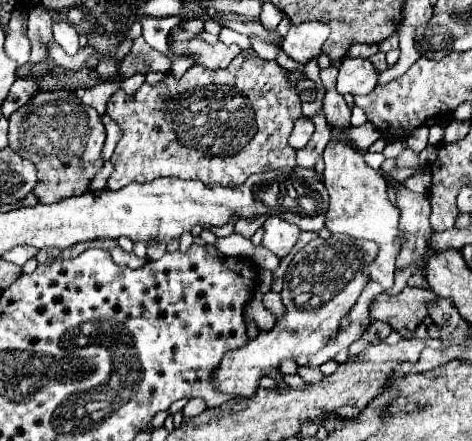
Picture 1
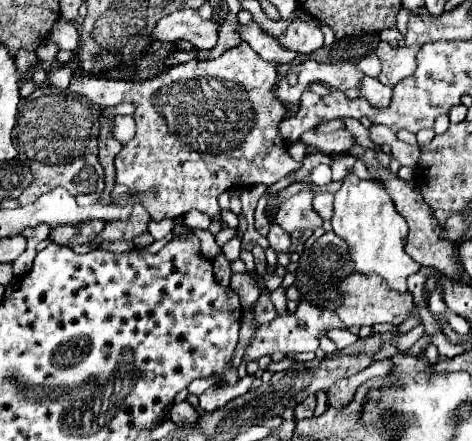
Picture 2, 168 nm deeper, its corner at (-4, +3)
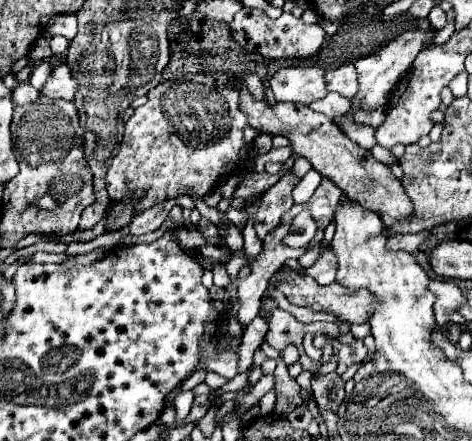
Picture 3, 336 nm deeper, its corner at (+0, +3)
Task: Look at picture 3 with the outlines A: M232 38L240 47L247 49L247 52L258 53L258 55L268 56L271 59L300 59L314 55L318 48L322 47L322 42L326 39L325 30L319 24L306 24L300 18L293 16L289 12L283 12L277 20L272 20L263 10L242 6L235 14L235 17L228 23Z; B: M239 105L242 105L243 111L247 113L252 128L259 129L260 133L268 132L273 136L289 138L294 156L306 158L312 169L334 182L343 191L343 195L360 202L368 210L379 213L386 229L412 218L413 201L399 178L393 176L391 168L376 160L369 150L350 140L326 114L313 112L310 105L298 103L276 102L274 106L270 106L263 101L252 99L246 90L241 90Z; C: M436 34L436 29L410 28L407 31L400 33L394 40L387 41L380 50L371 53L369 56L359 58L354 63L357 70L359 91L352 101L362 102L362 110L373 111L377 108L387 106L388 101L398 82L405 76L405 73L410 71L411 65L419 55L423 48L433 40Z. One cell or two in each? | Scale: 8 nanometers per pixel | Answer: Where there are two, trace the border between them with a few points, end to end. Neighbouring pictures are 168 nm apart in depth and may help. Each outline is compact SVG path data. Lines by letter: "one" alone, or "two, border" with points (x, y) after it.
A: one
B: one
C: one

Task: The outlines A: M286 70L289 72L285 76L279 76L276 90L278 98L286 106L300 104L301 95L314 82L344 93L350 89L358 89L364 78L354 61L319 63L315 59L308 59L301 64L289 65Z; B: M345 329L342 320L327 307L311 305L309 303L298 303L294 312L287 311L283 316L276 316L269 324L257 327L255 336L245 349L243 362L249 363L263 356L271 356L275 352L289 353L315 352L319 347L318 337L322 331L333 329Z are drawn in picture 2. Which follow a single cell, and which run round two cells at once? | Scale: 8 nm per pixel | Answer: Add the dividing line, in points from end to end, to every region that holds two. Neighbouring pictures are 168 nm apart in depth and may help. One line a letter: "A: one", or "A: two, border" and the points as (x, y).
A: one
B: one

